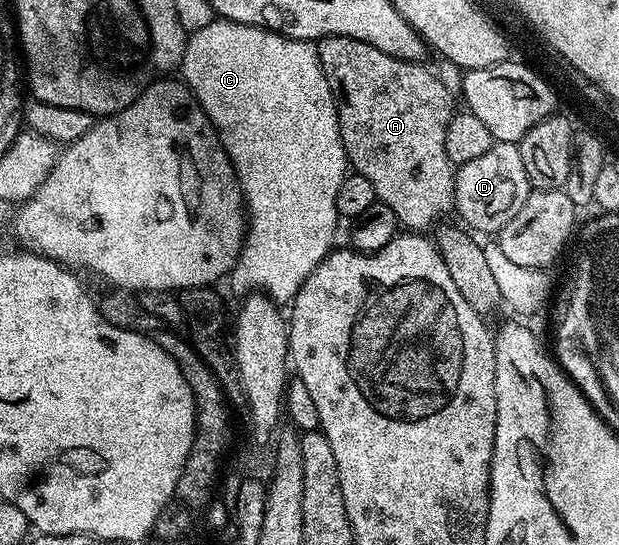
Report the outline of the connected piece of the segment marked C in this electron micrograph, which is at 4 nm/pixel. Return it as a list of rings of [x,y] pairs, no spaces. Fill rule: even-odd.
[[[222,17],[213,21],[217,22],[209,22],[188,35],[179,74],[216,128],[241,185],[247,229],[237,265],[227,282],[240,296],[260,292],[278,304],[289,304],[307,276],[335,246],[333,233],[339,223],[337,193],[347,177],[337,100],[331,84],[327,84],[314,43],[286,38],[264,26],[248,26]]]

